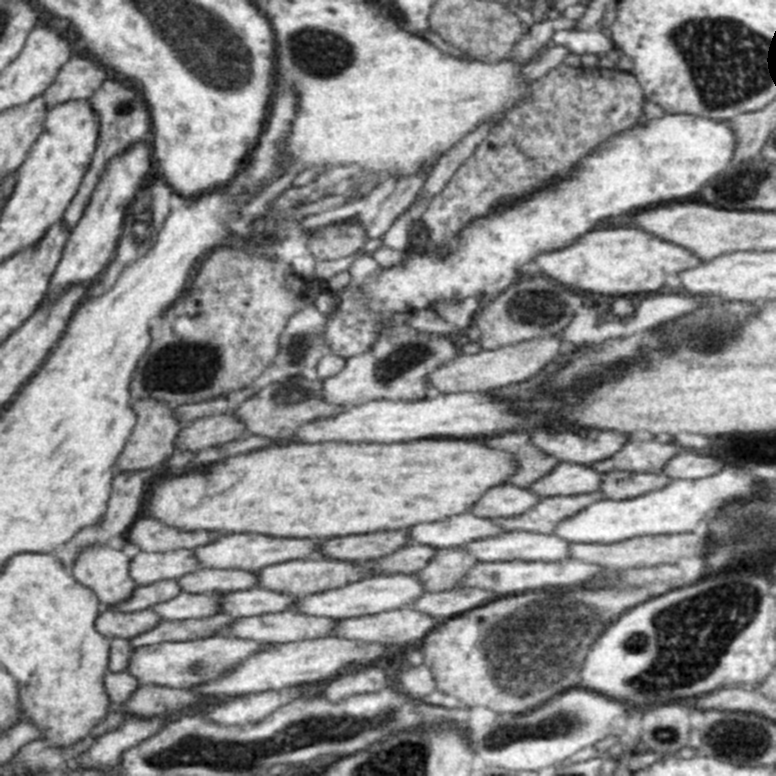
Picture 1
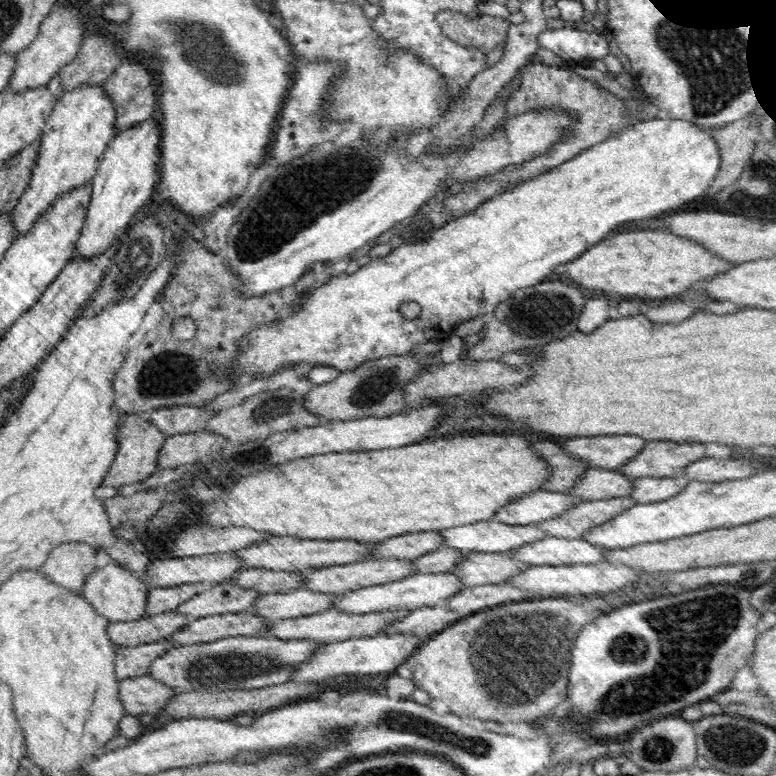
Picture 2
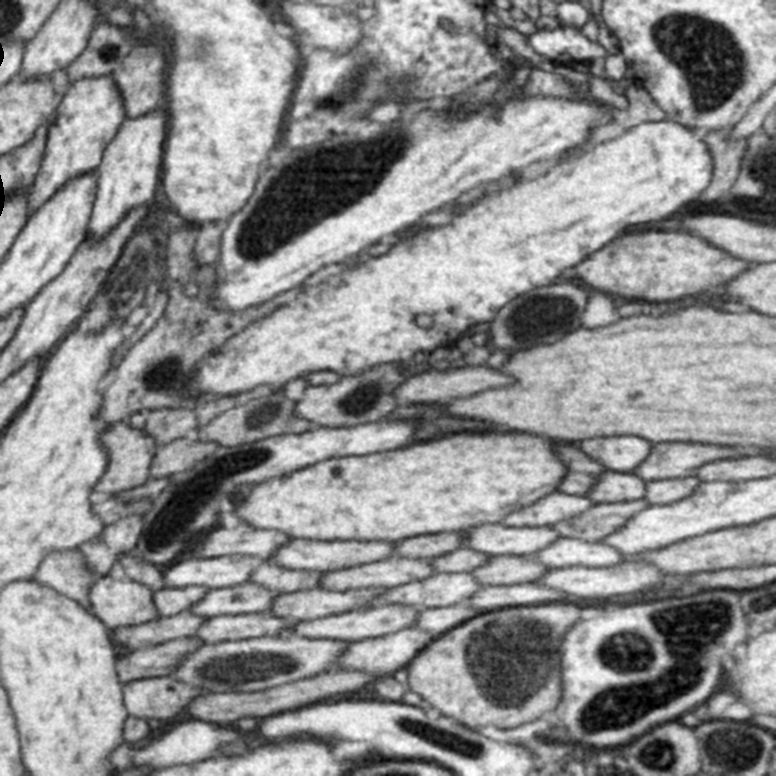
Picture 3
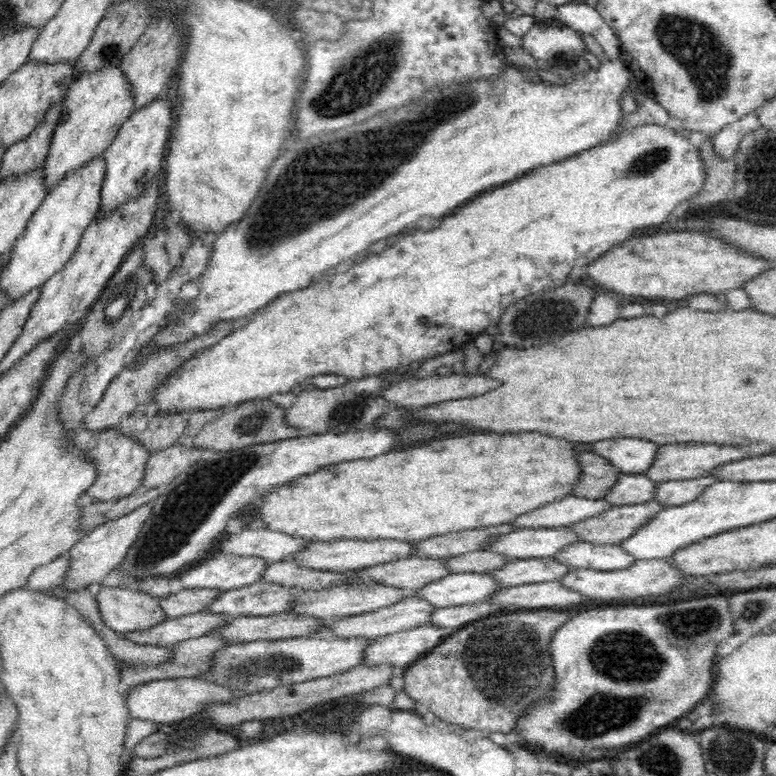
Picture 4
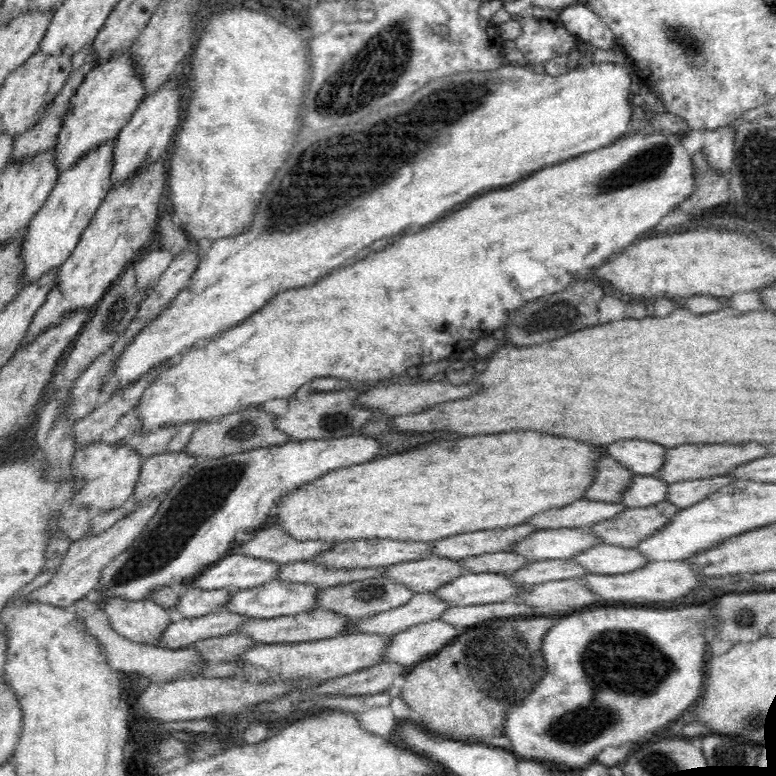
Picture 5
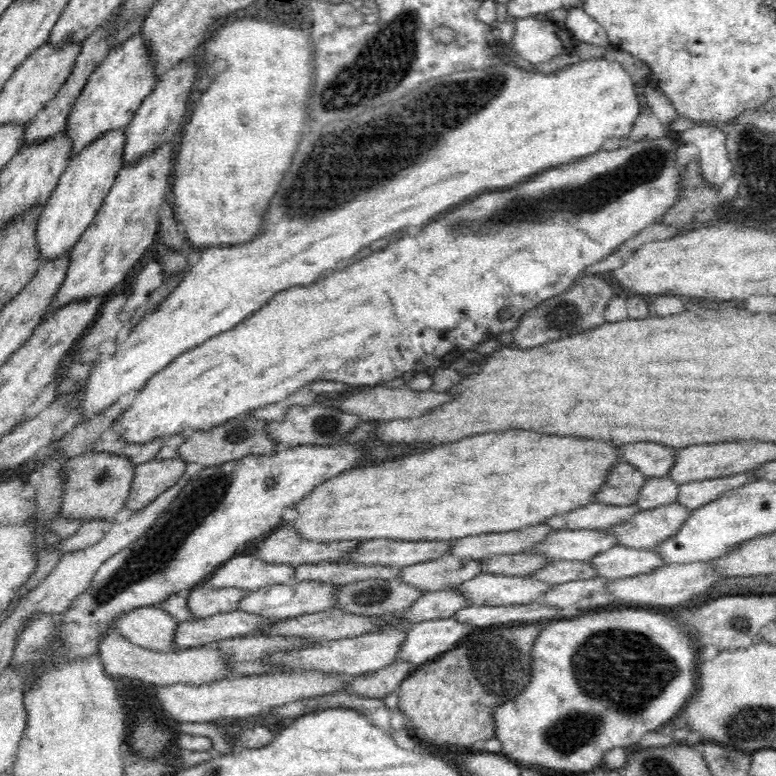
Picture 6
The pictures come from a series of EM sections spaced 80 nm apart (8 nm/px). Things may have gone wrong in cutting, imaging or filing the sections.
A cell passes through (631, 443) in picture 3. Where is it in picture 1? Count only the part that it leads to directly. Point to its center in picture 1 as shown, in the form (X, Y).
(598, 446)

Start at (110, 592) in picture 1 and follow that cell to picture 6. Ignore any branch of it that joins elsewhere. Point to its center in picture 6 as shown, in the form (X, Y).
(151, 628)

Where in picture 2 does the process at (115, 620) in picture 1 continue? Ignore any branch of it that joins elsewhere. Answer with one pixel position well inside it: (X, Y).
(157, 627)

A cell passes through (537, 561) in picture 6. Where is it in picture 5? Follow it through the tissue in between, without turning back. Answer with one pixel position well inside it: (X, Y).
(502, 563)

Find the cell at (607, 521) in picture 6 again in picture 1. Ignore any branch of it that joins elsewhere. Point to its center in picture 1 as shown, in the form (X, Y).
(508, 501)

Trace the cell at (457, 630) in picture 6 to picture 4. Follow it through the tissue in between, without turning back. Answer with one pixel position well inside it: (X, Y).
(402, 649)

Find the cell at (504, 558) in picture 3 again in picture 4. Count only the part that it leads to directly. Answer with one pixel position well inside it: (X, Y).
(516, 573)

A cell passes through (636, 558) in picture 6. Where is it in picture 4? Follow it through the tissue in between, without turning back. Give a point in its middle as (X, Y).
(582, 555)

